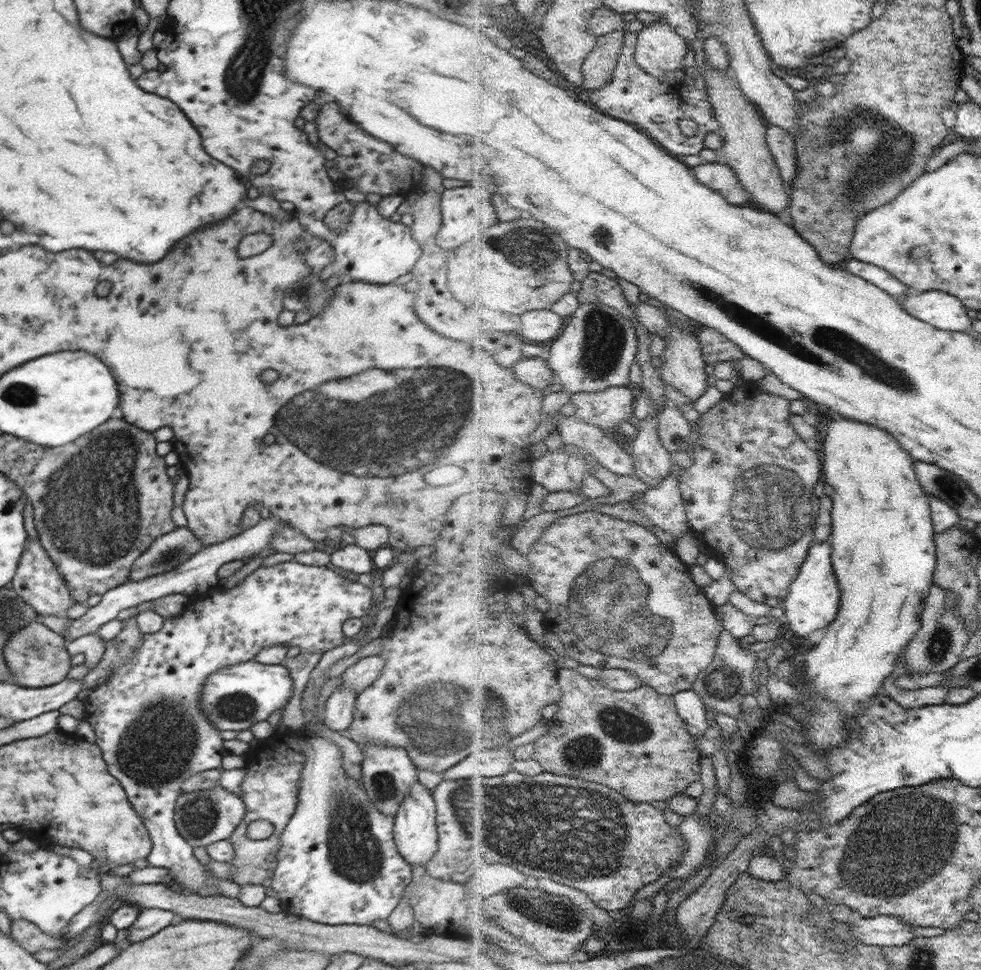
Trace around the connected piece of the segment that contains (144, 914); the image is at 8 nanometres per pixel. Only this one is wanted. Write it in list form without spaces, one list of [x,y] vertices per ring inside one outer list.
[[[144,908],[139,912],[138,918],[130,926],[130,933],[126,940],[137,943],[146,940],[149,936],[160,932],[163,928],[174,924],[175,912],[158,908]]]

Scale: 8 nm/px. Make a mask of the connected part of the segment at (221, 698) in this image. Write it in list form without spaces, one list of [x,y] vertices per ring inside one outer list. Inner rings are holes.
[[[253,659],[213,672],[204,683],[200,710],[206,712],[216,730],[245,731],[285,707],[292,693],[293,680],[286,665],[262,664]]]

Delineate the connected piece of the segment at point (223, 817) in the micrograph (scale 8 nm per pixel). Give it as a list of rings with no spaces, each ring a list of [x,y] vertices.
[[[220,785],[210,790],[183,793],[175,802],[175,823],[178,832],[192,847],[205,847],[232,836],[245,815],[244,801]]]

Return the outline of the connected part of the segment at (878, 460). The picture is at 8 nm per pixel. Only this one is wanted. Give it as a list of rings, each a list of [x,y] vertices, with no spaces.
[[[836,418],[828,422],[822,450],[825,452],[825,476],[834,489],[834,534],[830,542],[835,548],[833,560],[843,588],[843,607],[839,618],[828,627],[820,644],[816,644],[801,659],[803,674],[796,687],[812,697],[808,703],[812,714],[804,717],[808,736],[815,752],[828,754],[848,744],[850,730],[846,724],[852,718],[860,720],[860,712],[869,700],[882,694],[885,680],[895,674],[897,662],[916,638],[925,598],[934,584],[936,554],[932,542],[932,520],[928,498],[918,478],[915,456],[912,456],[894,434],[884,428],[851,418]]]

